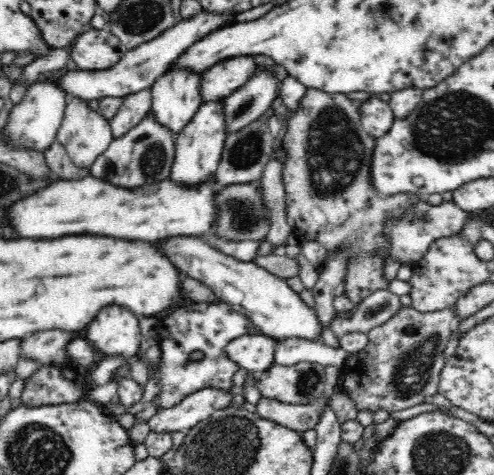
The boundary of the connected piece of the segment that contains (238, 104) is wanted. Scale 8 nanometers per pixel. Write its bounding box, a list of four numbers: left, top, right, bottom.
[221,67,280,136]

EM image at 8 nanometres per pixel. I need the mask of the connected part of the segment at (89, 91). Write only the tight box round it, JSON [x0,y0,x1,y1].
[57,12,236,100]

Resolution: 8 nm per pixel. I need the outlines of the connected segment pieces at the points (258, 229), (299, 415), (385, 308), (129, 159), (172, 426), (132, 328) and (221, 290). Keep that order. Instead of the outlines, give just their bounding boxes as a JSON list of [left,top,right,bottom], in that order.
[[209,182,272,242],[256,364,339,432],[331,290,402,339],[88,113,174,190],[147,388,234,434],[86,306,140,360],[155,235,321,340]]

